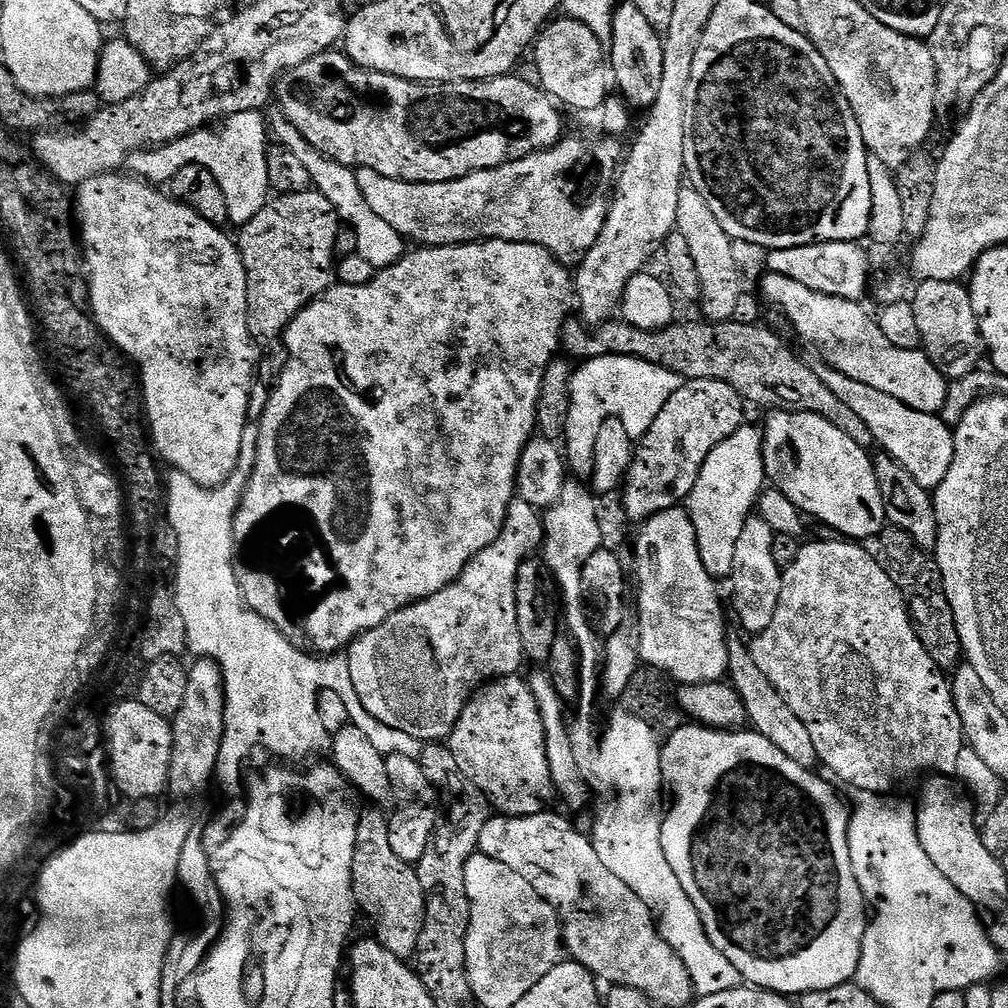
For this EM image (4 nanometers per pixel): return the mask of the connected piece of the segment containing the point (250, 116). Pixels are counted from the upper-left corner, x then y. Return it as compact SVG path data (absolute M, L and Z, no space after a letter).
M259 111L239 112L227 117L219 125L220 132L201 130L172 140L169 144L145 146L140 151L128 155L127 171L153 186L164 186L172 181L178 170L182 170L182 166L197 164L210 170L210 174L214 174L220 187L220 195L231 211L232 208L236 212L245 211L244 213L262 210L270 199L268 183L270 141L268 141L268 128L260 115Z

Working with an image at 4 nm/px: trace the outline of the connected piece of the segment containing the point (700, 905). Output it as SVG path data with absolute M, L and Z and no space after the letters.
M688 722L671 733L660 750L660 775L670 793L670 807L662 826L662 850L666 854L666 862L670 862L670 870L678 874L678 882L682 882L682 889L686 890L694 909L701 916L710 942L726 954L730 962L734 962L741 977L749 985L765 988L767 992L778 992L785 998L800 998L806 992L830 990L849 983L858 970L864 935L870 923L870 909L858 886L858 878L854 878L854 866L850 862L849 809L846 804L844 808L839 794L816 774L813 769L798 766L794 758L786 758L774 742L755 730L721 730Z

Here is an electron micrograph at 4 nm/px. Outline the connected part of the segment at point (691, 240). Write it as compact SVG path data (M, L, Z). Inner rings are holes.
M686 186L678 194L678 218L676 219L676 231L686 237L686 243L690 246L690 254L694 257L694 264L698 266L698 278L702 278L702 294L700 300L704 304L703 319L708 322L728 322L740 308L740 272L736 269L736 252L734 241L731 236L722 230L718 218L714 218L710 206L706 206L706 198L698 194L698 190L691 186Z

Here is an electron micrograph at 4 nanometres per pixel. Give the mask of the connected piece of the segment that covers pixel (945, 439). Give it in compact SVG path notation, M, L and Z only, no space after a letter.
M823 362L815 365L818 378L834 390L834 394L862 422L866 422L870 430L873 441L877 445L881 444L883 451L887 455L893 456L918 482L918 486L934 490L946 478L946 470L950 470L950 462L954 462L954 432L949 425L940 419L939 415L914 410L906 406L906 402L898 402L898 398L893 398L890 394L885 394L882 390L874 390L874 386L866 386L866 382L854 382L854 378L846 378L838 370L834 370Z

